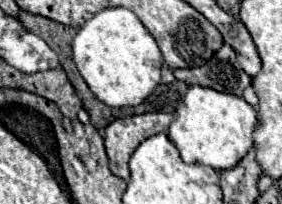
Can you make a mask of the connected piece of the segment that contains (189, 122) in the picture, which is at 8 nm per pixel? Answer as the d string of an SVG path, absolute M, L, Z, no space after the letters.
M197 84L189 88L173 116L175 118L167 134L179 148L181 158L187 164L207 164L215 170L233 168L241 158L245 158L245 154L253 146L251 136L259 126L257 108L251 106L245 98Z

